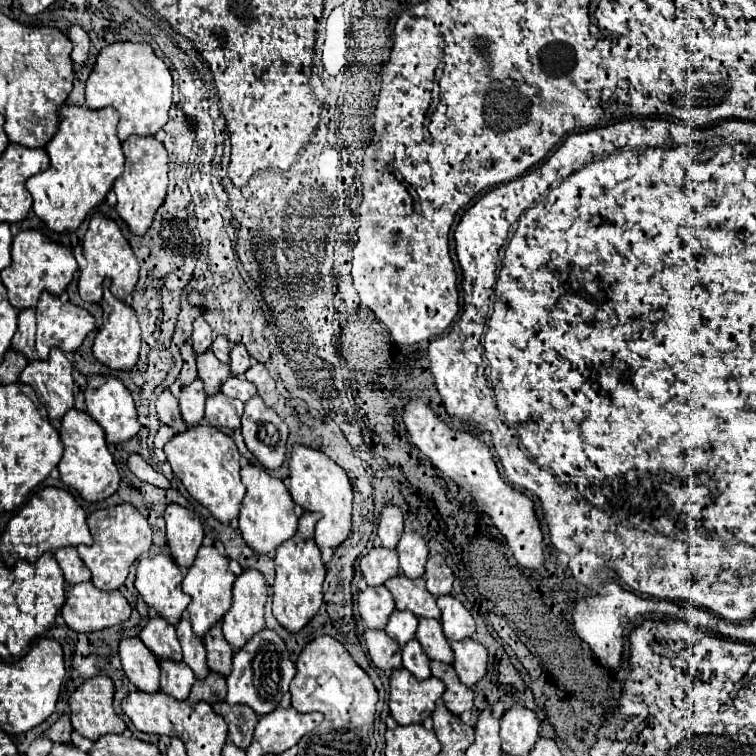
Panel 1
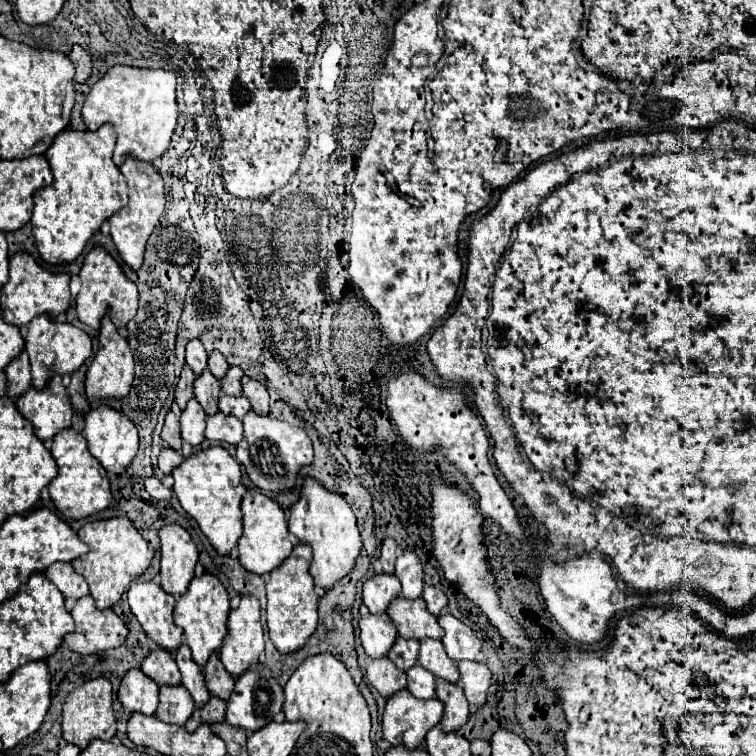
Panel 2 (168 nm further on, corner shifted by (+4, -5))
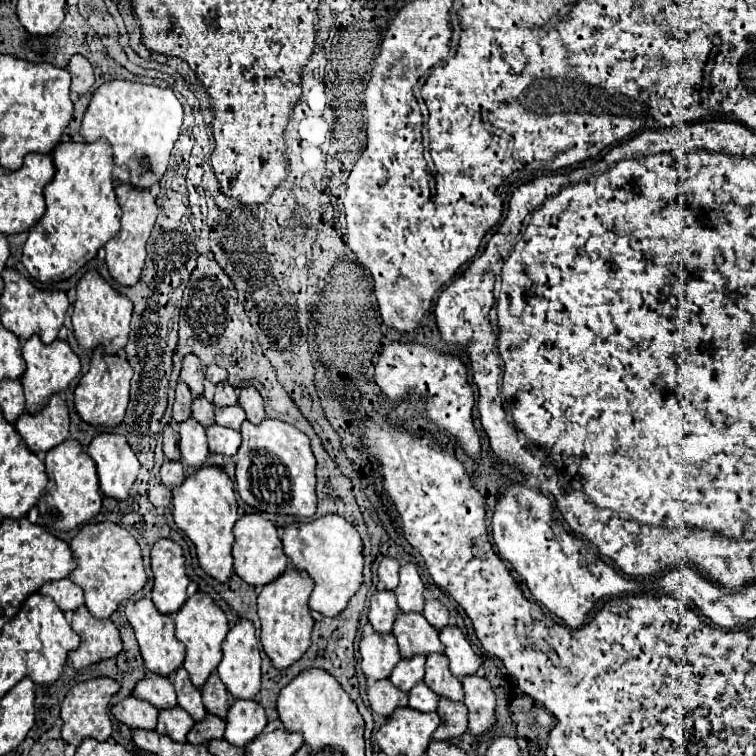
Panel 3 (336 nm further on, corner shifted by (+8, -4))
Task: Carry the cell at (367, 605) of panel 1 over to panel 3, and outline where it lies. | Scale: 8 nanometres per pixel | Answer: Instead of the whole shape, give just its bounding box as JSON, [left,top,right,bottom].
[360,630,402,680]

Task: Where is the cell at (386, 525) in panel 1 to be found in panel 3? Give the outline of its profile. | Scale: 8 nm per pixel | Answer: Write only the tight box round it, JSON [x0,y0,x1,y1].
[378,556,400,590]

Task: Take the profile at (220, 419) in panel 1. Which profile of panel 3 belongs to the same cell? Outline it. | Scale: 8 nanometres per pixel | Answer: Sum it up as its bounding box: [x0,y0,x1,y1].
[206,424,242,456]

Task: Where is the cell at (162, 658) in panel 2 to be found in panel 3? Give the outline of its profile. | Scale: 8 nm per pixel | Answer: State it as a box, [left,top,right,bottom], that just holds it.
[134,672,176,708]

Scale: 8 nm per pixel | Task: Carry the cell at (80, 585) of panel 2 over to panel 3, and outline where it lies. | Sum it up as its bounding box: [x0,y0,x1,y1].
[38,578,84,612]

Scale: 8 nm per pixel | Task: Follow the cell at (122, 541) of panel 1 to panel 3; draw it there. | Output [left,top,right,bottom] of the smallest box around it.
[70,522,148,618]

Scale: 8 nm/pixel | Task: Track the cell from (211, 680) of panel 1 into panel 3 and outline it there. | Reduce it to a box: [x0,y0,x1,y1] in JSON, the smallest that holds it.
[188,714,224,744]

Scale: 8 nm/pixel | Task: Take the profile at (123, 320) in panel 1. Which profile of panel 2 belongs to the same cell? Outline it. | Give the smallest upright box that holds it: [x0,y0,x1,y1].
[86,317,134,399]

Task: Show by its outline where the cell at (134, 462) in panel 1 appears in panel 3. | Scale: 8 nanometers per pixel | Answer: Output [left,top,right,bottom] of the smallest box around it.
[148,486,170,506]

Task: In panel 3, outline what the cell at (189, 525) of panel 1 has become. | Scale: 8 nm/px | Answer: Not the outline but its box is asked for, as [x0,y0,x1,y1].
[150,538,190,614]

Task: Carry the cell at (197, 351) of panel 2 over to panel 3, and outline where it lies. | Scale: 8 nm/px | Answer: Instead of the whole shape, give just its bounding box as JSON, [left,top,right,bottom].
[180,354,204,396]

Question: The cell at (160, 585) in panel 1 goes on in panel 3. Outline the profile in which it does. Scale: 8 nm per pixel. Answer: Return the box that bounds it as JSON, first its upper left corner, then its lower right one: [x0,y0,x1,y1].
[126,598,184,676]

